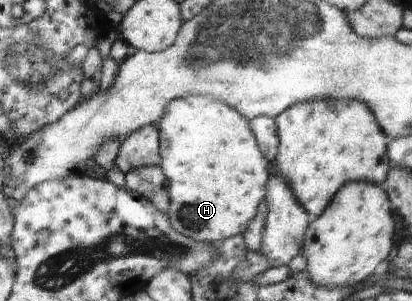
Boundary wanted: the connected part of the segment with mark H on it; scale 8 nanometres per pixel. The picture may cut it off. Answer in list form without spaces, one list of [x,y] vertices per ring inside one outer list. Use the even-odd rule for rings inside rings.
[[[188,96],[172,100],[157,130],[160,136],[160,167],[168,180],[172,229],[193,240],[213,244],[248,229],[258,205],[265,199],[270,162],[264,157],[251,130],[249,120],[224,102],[208,96]]]

